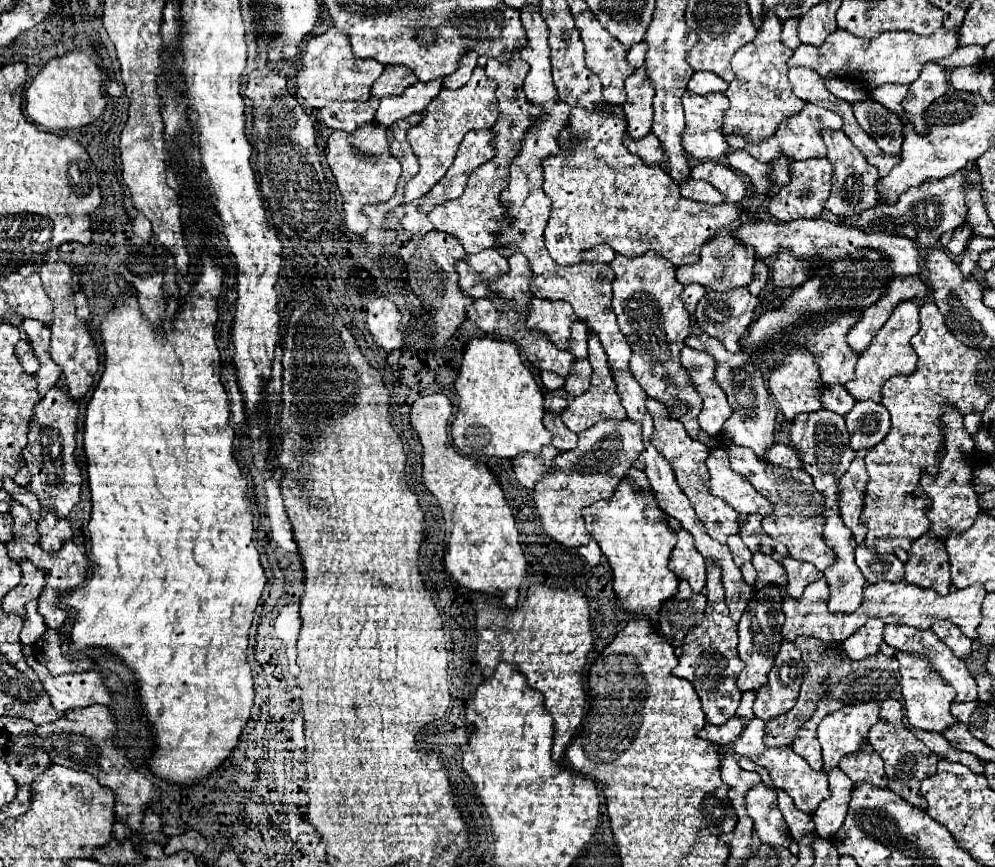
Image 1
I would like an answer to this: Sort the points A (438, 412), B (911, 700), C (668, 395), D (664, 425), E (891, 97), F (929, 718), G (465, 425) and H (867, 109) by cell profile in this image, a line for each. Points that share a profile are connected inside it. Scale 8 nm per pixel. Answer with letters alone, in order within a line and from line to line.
A
B F
C
D
E
G
H

